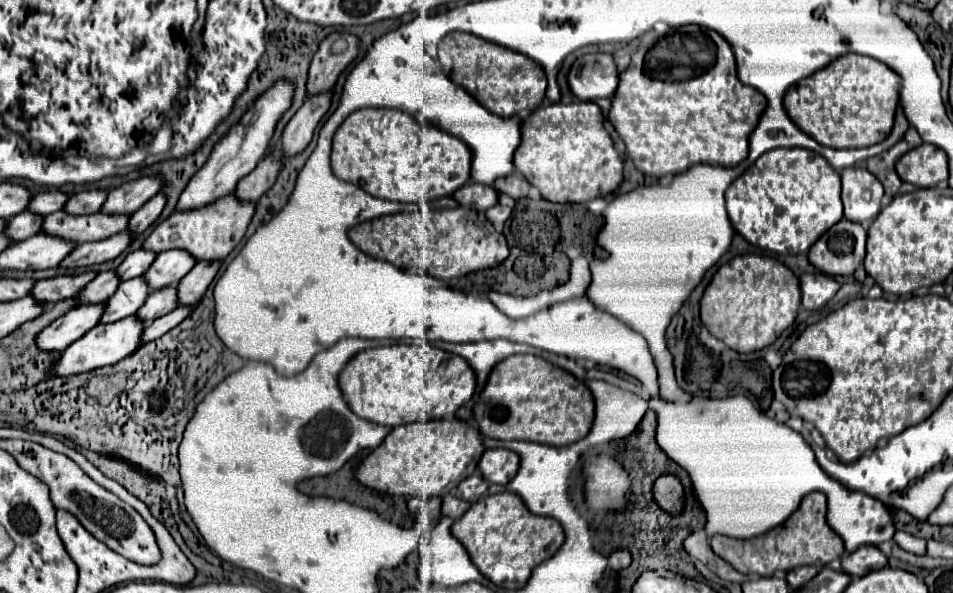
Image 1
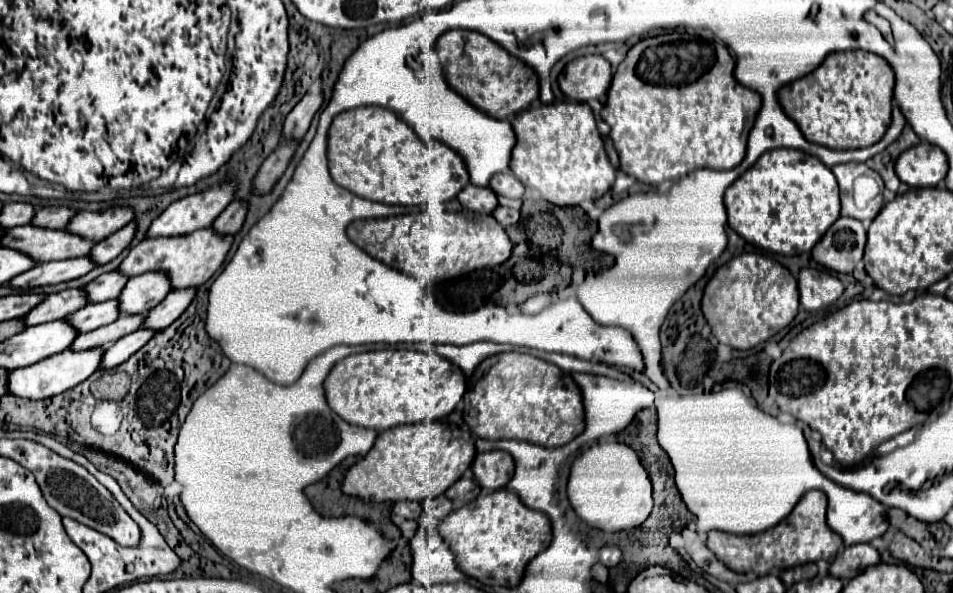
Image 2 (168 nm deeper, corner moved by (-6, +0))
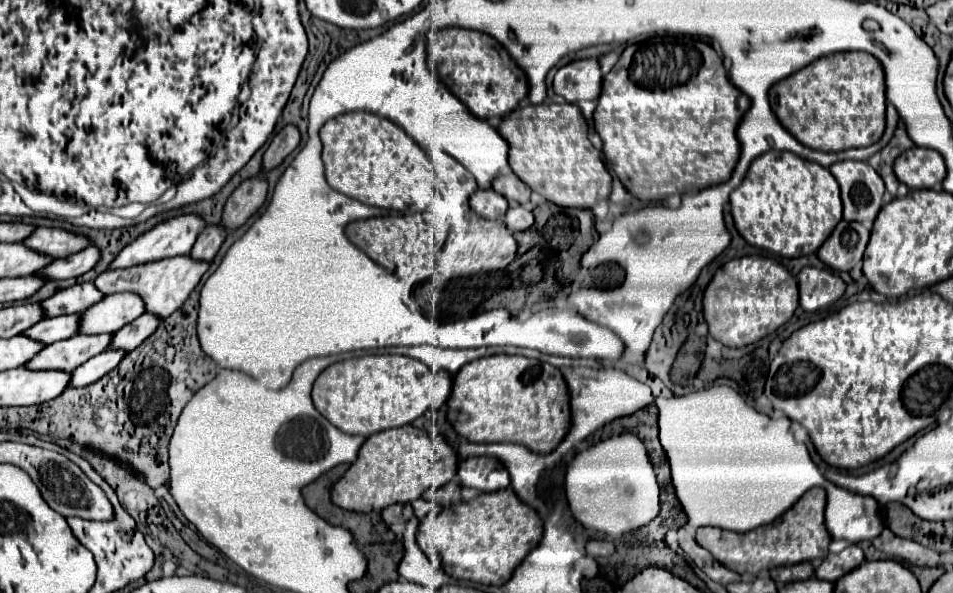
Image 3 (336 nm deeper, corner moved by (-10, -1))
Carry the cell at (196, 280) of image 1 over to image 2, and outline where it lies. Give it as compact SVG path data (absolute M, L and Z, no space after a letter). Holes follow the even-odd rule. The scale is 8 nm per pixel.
M193 288L193 290L171 290L161 304L157 304L153 310L149 310L147 320L141 328L165 330L165 326L173 324L185 312L185 306L189 306L189 302L193 300L193 294L197 294L197 288Z

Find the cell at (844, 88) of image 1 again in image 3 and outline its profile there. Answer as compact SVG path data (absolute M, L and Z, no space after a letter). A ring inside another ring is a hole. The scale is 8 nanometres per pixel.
M863 51L821 57L769 89L769 103L781 125L805 147L845 151L877 143L885 129L885 75L881 63Z

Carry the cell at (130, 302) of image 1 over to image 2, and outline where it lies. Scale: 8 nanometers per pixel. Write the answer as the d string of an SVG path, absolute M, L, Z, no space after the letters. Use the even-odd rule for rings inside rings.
M117 300L109 302L97 302L97 304L87 304L85 308L77 310L75 314L67 316L69 322L79 330L79 332L91 332L107 322L115 322L119 318L121 310L117 310Z

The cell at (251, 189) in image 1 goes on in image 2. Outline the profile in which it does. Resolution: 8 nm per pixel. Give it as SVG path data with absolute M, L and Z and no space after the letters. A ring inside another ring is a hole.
M233 200L223 214L213 222L213 228L221 234L235 234L241 230L245 216L247 216L247 202L245 200Z

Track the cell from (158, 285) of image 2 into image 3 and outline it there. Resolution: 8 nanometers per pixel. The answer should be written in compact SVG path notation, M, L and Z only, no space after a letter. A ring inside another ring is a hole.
M115 293L101 299L87 311L79 313L79 335L99 335L115 333L137 315L145 313L143 301L133 293Z

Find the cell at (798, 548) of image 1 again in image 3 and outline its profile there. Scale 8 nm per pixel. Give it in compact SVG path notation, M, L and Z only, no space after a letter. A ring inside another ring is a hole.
M821 487L809 489L789 511L779 515L773 523L757 527L755 531L735 533L717 527L701 527L697 529L697 543L705 547L719 563L725 563L731 571L737 573L753 573L773 569L779 565L795 565L801 561L823 559L829 551L831 535L825 529L823 513L825 513L825 491Z

